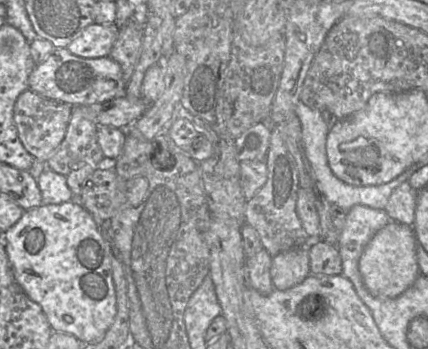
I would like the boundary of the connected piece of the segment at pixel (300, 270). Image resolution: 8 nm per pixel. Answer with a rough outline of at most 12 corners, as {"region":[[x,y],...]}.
{"region":[[308,246],[272,257],[270,277],[288,290],[311,274]]}

